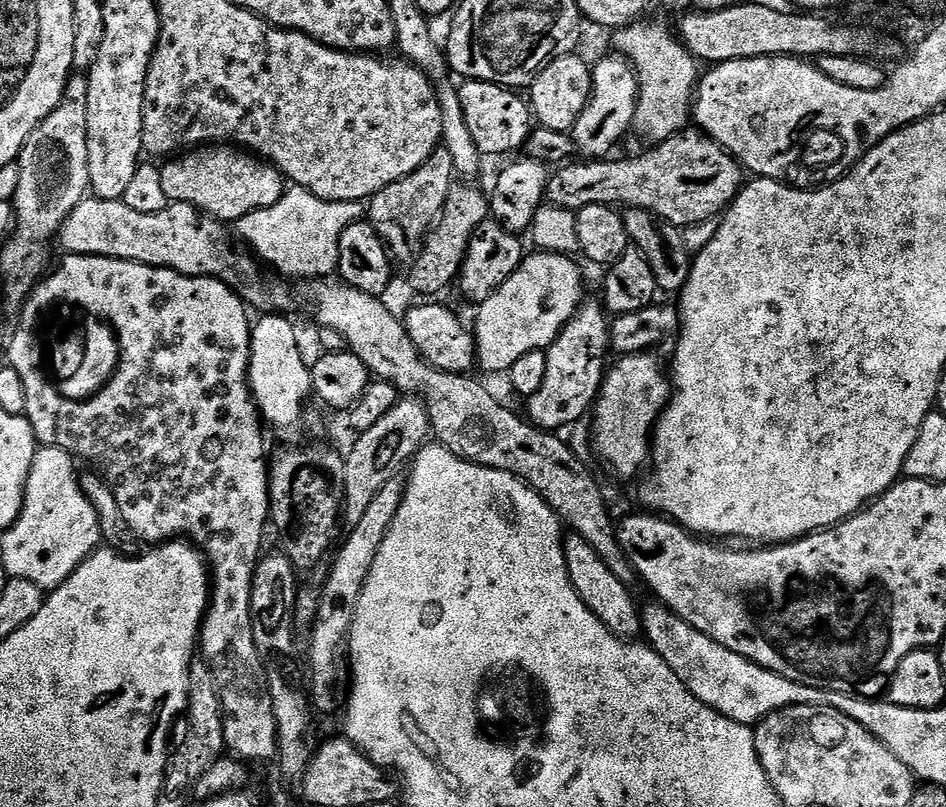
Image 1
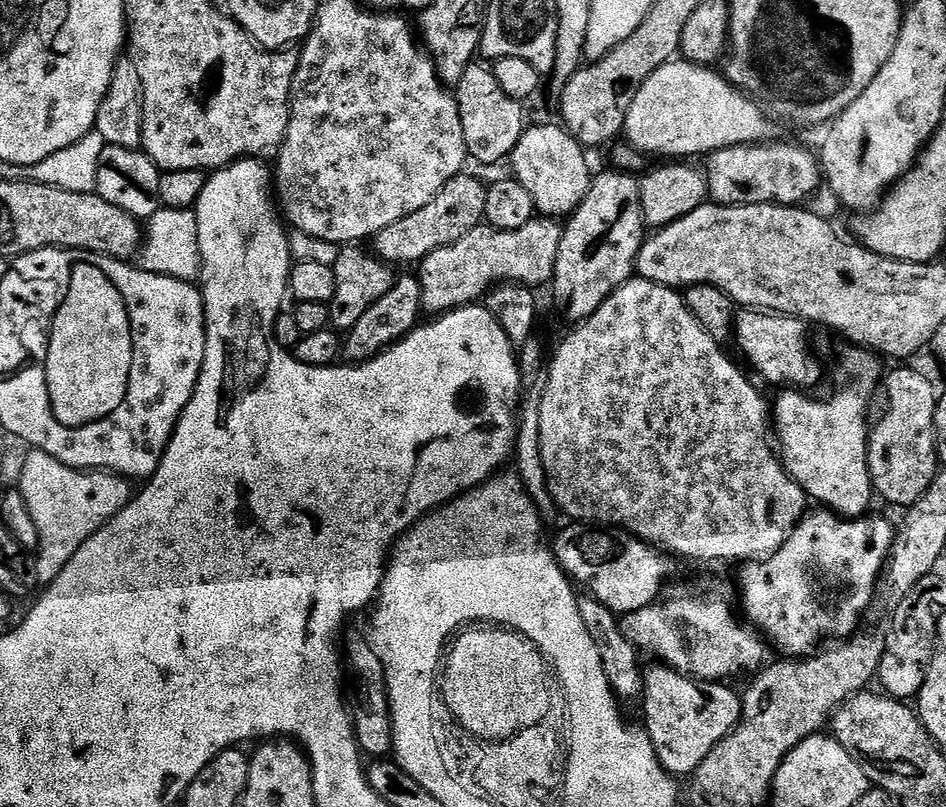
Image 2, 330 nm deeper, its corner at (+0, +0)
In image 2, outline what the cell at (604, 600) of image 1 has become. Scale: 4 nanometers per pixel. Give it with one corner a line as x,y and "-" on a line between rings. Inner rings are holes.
659,662
644,671
643,727
652,739
652,745
661,766
677,778
691,777
706,756
718,746
740,722
739,691
724,682
712,682
703,692
701,685
691,676
683,676
673,668

